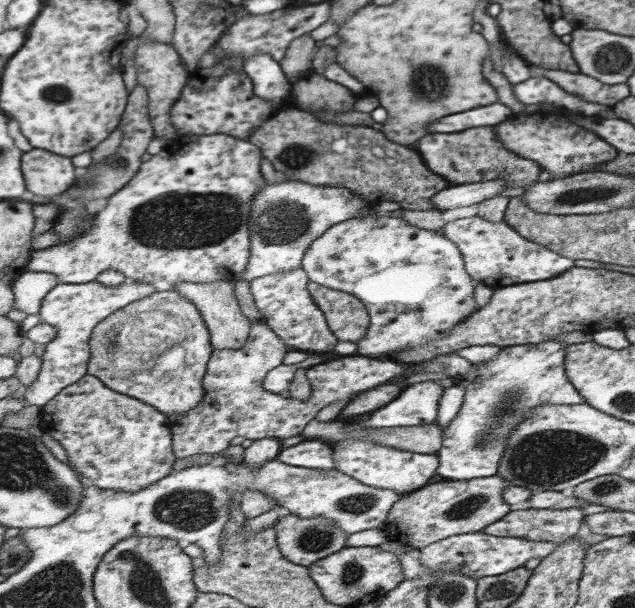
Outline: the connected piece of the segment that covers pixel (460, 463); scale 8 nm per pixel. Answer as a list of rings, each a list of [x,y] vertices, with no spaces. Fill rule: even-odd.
[[[543,341],[503,347],[490,361],[470,363],[468,371],[456,378],[464,389],[463,402],[455,418],[442,429],[442,441],[436,452],[438,461],[435,474],[445,481],[479,479],[493,476],[498,470],[501,452],[506,450],[506,440],[514,426],[524,420],[532,408],[542,404],[581,404],[584,398],[568,380],[564,372],[565,349],[568,344],[560,341]]]

